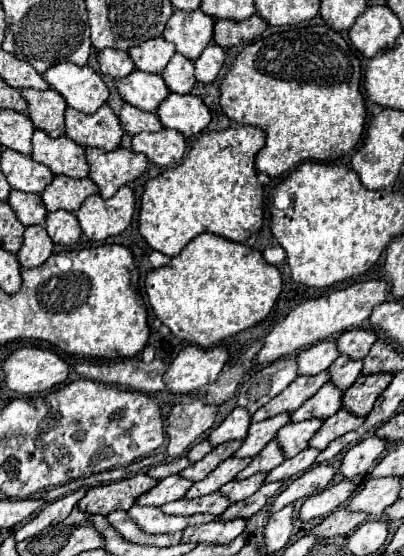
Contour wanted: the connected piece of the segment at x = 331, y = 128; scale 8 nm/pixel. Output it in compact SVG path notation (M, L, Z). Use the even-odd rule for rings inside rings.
M298 24L298 26L284 28L280 32L274 32L270 36L258 38L256 42L248 44L244 52L238 54L232 70L222 80L222 86L220 86L220 106L226 112L226 116L232 118L234 122L238 122L238 124L252 124L252 126L258 126L258 128L262 128L266 132L266 146L256 156L256 170L262 172L262 174L268 174L268 176L282 176L282 174L290 172L292 168L296 168L298 164L302 164L306 160L324 162L324 160L330 160L330 158L340 158L344 154L352 152L358 146L358 142L362 138L362 132L364 132L364 124L366 124L366 102L364 102L360 86L362 86L362 64L360 64L360 58L358 58L354 46L350 46L344 40L344 36L340 32L334 32L330 26L324 26L324 24L322 26Z

